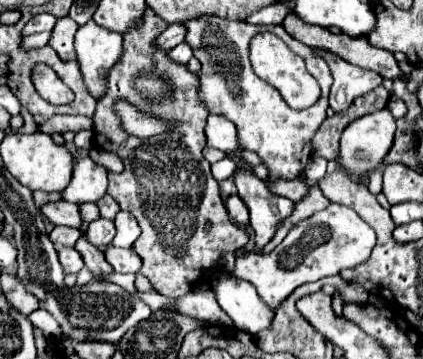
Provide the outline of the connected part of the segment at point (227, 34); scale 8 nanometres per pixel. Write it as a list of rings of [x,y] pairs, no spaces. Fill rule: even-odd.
[[[200,16],[196,20],[184,22],[184,26],[188,28],[186,42],[192,48],[194,48],[194,44],[198,44],[194,48],[194,56],[202,62],[200,98],[208,106],[210,114],[222,114],[236,124],[242,146],[246,150],[256,152],[264,160],[264,164],[270,168],[270,172],[272,172],[270,182],[274,182],[276,178],[286,178],[286,180],[296,178],[310,160],[310,154],[312,154],[310,140],[316,134],[316,130],[320,128],[320,124],[324,122],[326,110],[328,110],[328,92],[332,86],[332,72],[330,72],[328,64],[324,62],[324,58],[320,58],[312,48],[294,40],[282,26],[264,28],[264,26],[252,26],[248,22],[226,20],[226,18],[218,18],[218,16]],[[266,30],[274,32],[296,54],[300,54],[304,58],[310,74],[316,76],[316,80],[322,88],[322,96],[314,106],[310,106],[302,112],[292,110],[280,98],[280,92],[276,92],[276,88],[264,84],[264,80],[254,74],[250,60],[248,60],[248,44],[252,40],[252,34],[266,32]],[[298,156],[308,156],[308,160],[298,160]]]

